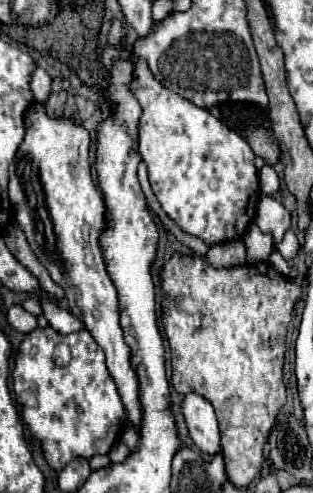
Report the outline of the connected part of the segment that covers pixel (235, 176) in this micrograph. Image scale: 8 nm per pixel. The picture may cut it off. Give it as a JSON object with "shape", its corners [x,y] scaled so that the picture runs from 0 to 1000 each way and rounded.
{"shape":[[[358,41],[351,61],[339,69],[339,93],[326,97],[326,126],[332,126],[332,158],[319,166],[319,183],[339,187],[351,174],[351,146],[364,122],[409,122],[428,134],[415,183],[428,199],[454,215],[447,252],[441,252],[441,312],[473,337],[473,357],[486,385],[518,414],[524,430],[601,475],[645,483],[665,495],[703,495],[728,487],[760,487],[786,475],[799,450],[818,438],[818,410],[831,402],[831,377],[824,357],[812,341],[812,308],[748,264],[722,260],[709,247],[696,247],[665,223],[613,211],[607,203],[581,199],[575,191],[524,178],[466,126],[428,110],[409,93],[390,93],[403,77],[403,57],[390,41]]]}

